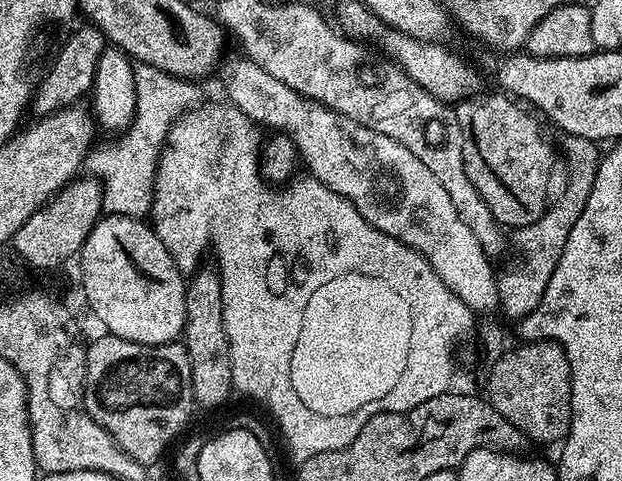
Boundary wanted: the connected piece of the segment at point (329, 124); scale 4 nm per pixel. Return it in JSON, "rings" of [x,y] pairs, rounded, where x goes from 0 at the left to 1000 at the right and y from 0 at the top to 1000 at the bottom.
{"rings":[[[381,112],[370,125],[365,121],[354,139],[362,204],[375,220],[384,222],[410,256],[429,256],[442,264],[442,274],[465,281],[503,370],[566,418],[611,484],[677,526],[757,647],[802,644],[801,582],[788,549],[789,532],[772,509],[765,484],[740,459],[727,410],[720,410],[714,385],[701,376],[701,360],[675,326],[643,301],[643,293],[630,293],[630,285],[617,285],[617,277],[605,277],[605,268],[592,268],[532,222],[463,185],[457,168],[444,168],[437,152],[424,152],[394,112]]]}

